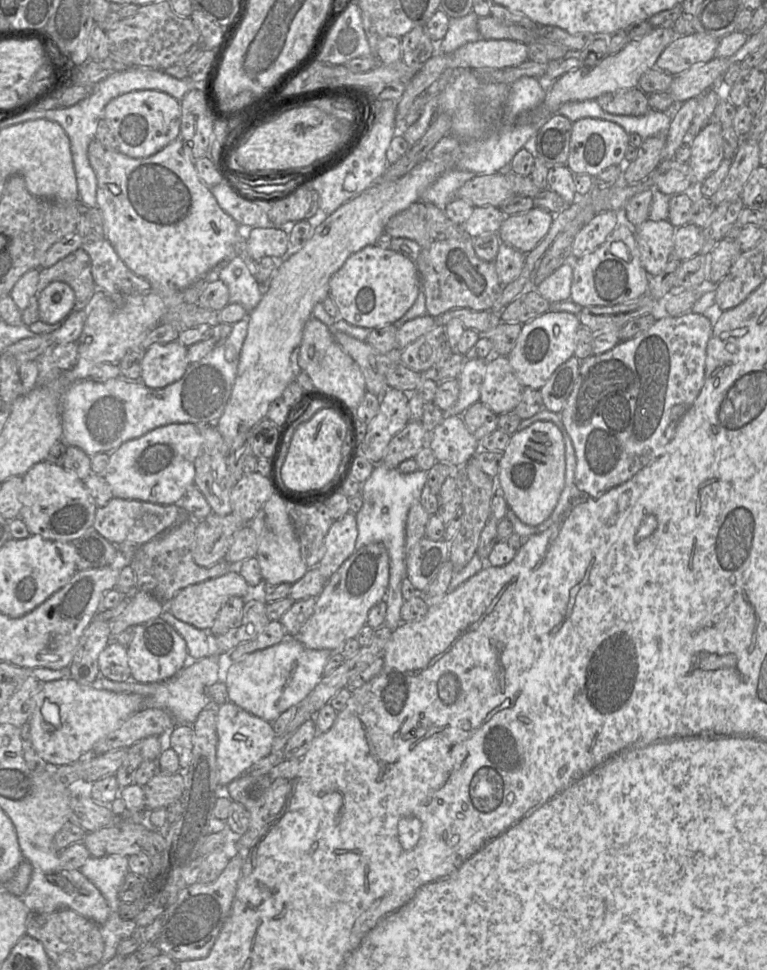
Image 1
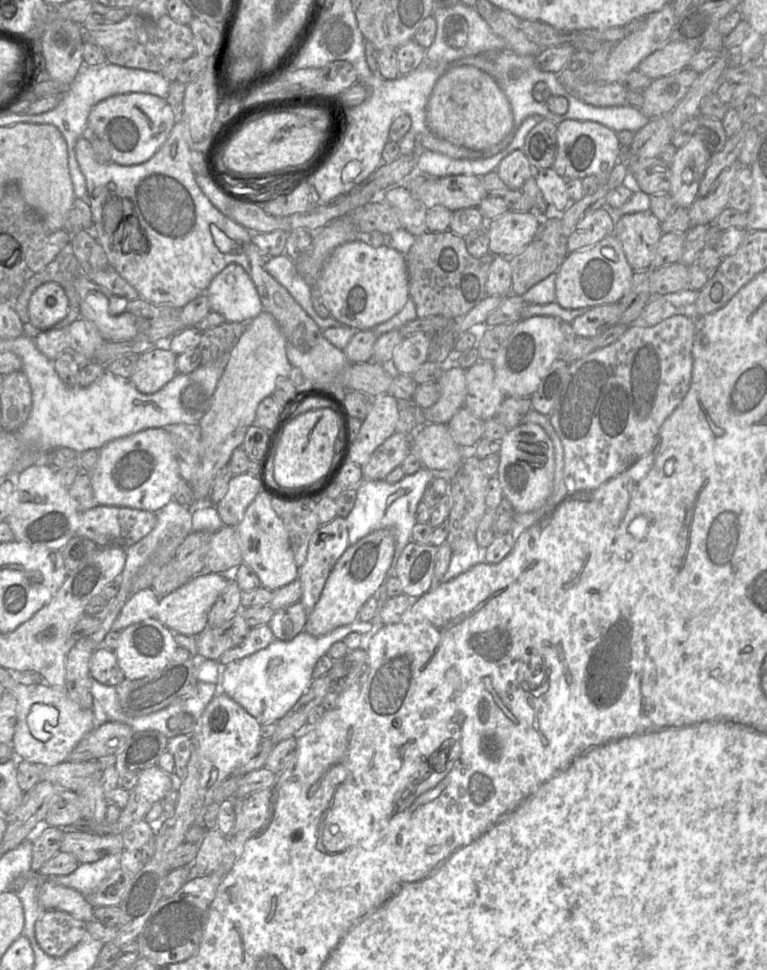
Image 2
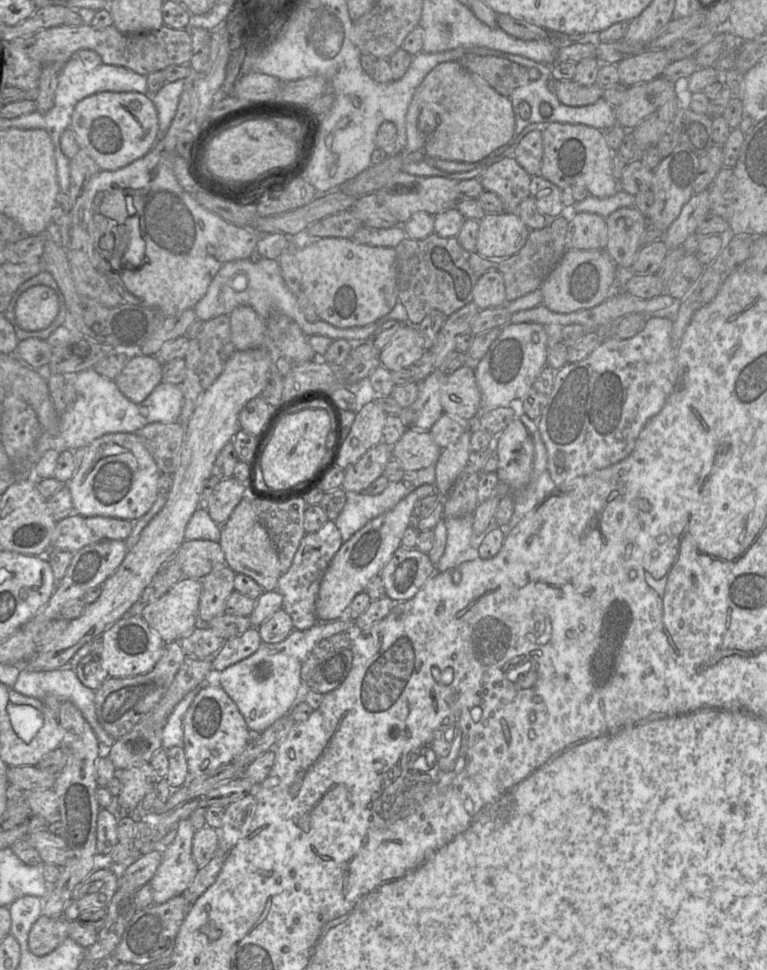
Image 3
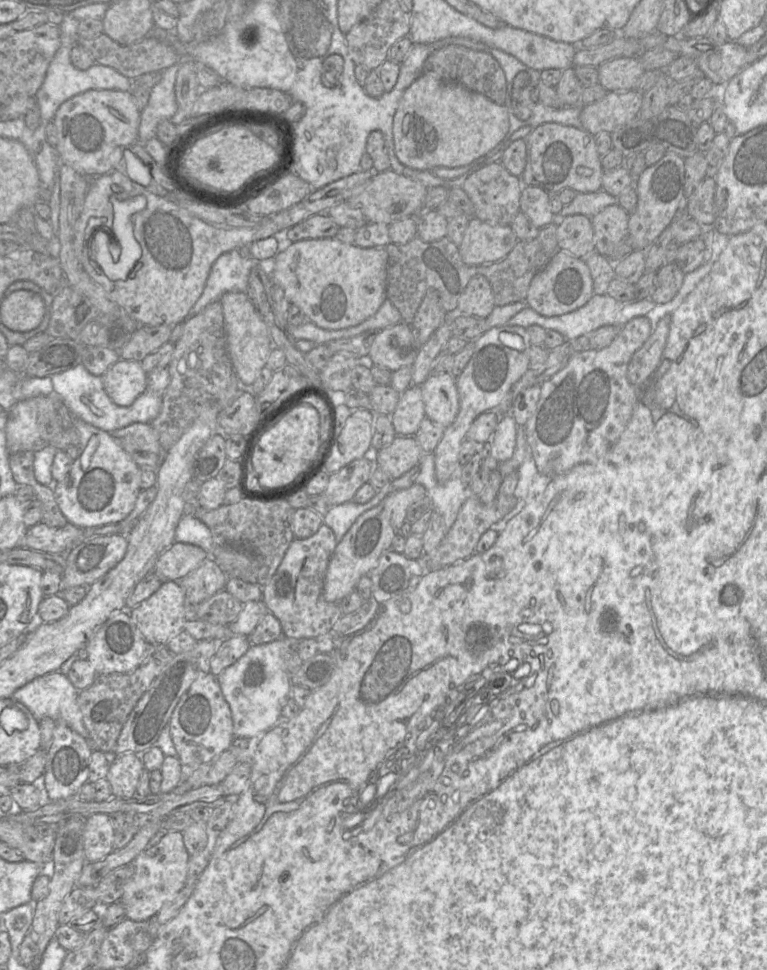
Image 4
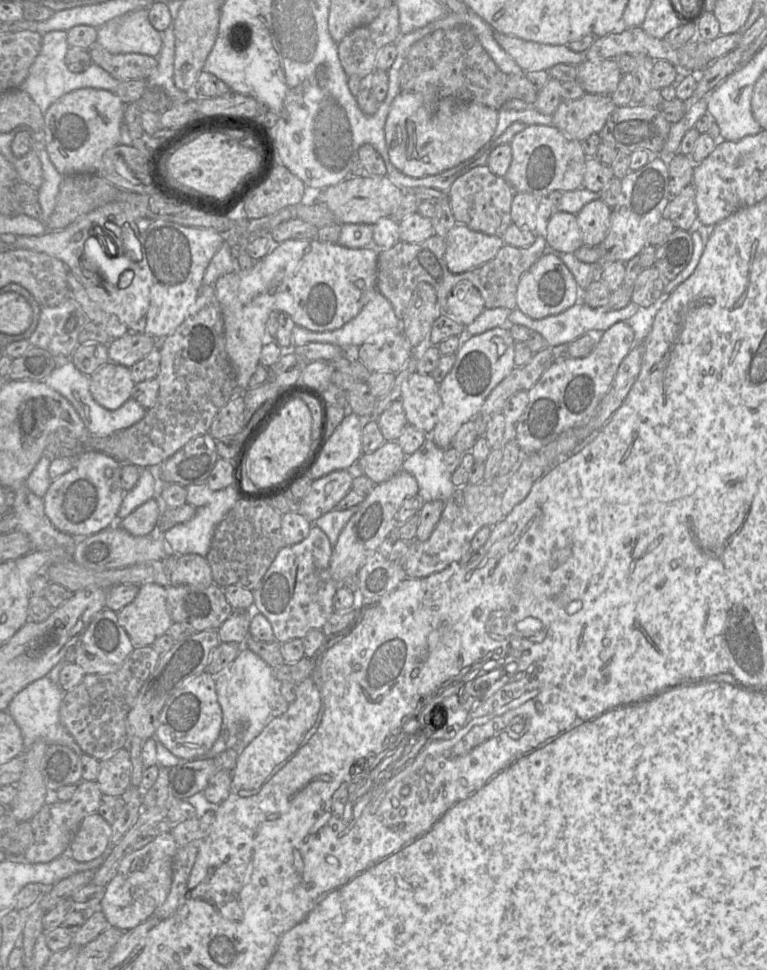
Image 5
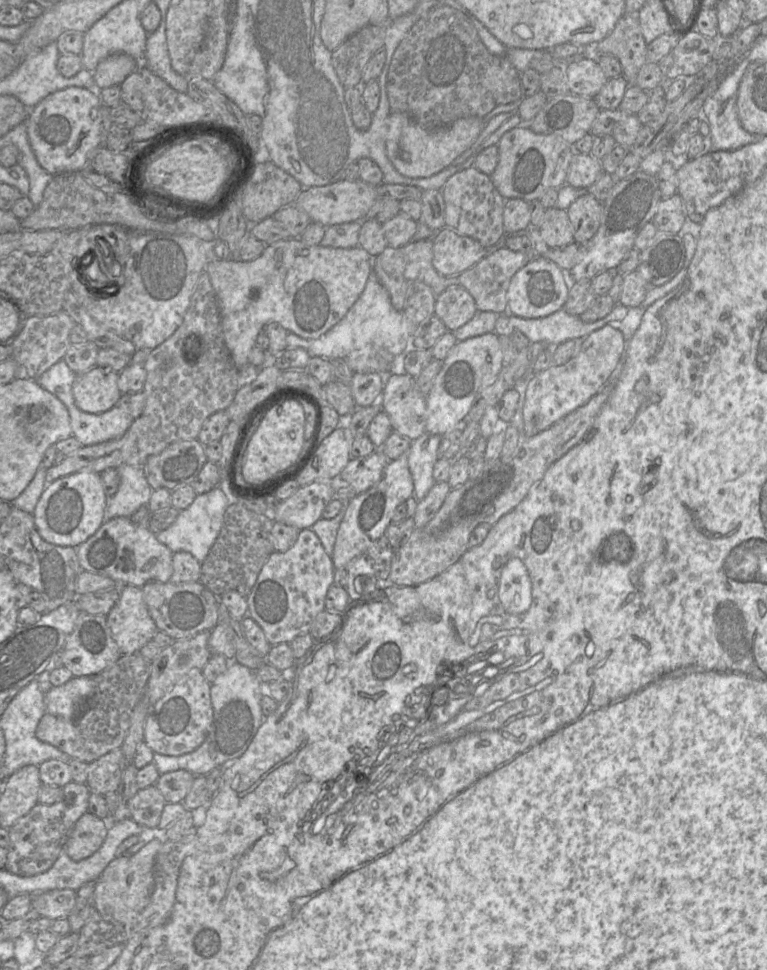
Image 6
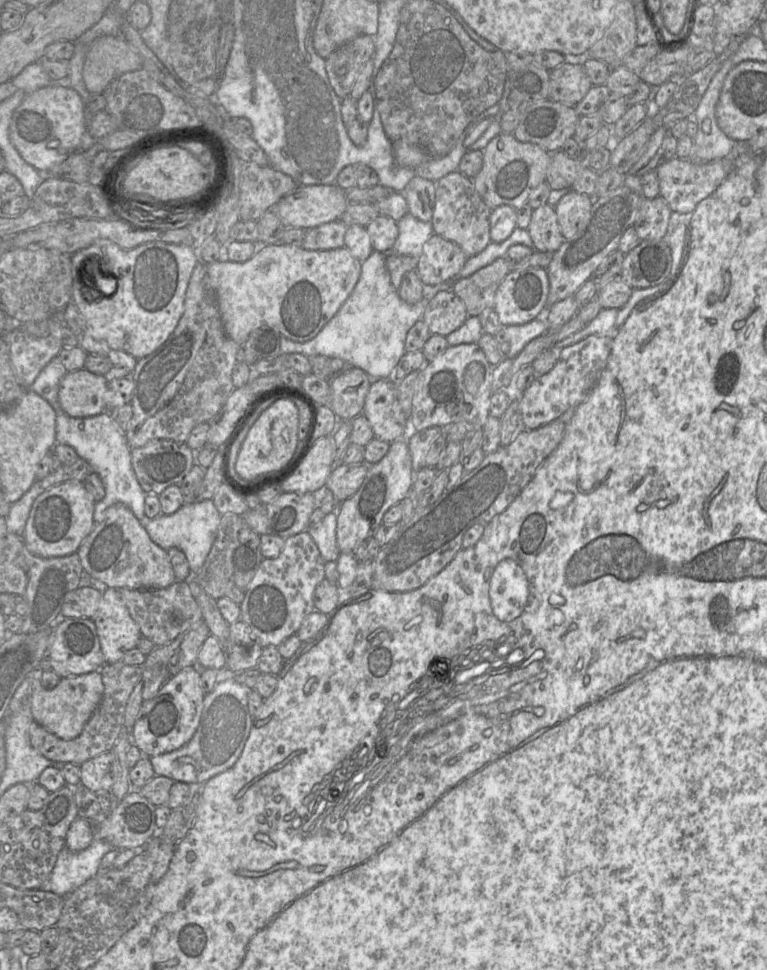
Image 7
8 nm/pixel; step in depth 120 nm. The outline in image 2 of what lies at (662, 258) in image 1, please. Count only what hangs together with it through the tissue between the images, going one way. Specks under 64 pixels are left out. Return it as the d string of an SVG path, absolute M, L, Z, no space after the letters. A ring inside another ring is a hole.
M650 212L624 214L615 220L613 234L621 242L626 260L634 271L650 268L663 235L660 223Z

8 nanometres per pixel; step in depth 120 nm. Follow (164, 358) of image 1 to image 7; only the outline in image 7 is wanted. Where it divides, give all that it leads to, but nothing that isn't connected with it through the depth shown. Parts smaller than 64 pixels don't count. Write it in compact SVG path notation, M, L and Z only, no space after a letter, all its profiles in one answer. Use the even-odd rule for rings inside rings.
M86 369L67 372L61 379L58 400L64 413L73 418L96 416L106 410L108 381Z

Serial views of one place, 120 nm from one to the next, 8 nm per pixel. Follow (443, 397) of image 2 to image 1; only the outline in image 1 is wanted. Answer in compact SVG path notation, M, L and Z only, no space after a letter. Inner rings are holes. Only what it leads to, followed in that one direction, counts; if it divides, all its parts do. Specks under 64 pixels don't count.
M489 359L466 360L458 376L459 396L456 403L447 411L446 415L462 416L473 404L480 400L480 389L484 379Z

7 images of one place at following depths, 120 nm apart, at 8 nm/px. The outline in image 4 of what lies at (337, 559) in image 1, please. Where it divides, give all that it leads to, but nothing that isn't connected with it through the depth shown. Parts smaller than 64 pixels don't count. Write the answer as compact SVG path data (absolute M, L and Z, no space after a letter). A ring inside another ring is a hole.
M324 523L307 539L294 539L274 575L263 585L261 601L280 622L283 636L289 639L316 638L332 630L343 615L338 603L327 602L323 597L324 578L329 561L337 546L333 531Z

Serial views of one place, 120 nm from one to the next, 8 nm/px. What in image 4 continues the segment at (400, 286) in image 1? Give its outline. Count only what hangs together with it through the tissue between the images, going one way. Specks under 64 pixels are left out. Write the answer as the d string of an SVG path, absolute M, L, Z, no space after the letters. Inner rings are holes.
M333 237L305 239L282 245L270 263L270 276L274 285L284 290L289 302L299 307L311 322L324 329L338 330L362 323L374 315L387 299L387 262L388 253L385 246L362 248Z

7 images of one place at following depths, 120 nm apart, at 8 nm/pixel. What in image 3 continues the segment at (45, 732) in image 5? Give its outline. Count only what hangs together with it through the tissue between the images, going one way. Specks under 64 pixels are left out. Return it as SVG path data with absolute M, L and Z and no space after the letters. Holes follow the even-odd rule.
M21 669L12 687L16 692L43 700L47 694L56 696L60 702L73 703L93 729L99 744L110 749L114 739L99 724L94 707L94 690L84 686L75 670L29 671Z

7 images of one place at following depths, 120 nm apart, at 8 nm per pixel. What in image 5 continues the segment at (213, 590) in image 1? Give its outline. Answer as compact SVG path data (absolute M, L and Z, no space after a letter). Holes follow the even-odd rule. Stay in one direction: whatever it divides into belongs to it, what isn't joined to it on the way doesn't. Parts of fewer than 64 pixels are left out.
M156 583L139 586L135 599L116 615L134 649L151 646L174 623L166 607L166 589Z

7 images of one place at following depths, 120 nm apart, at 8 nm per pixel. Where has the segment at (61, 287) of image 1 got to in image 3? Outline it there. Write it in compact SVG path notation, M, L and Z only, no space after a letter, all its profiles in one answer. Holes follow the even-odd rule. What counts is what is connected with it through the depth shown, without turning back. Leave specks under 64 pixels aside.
M31 287L19 296L14 312L17 325L22 330L44 330L58 315L58 296L50 287Z

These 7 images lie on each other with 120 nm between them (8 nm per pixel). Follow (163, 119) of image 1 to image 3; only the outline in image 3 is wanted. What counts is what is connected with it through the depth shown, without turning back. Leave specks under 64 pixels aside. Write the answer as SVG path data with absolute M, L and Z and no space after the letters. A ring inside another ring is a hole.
M102 92L81 100L72 114L70 129L80 149L84 150L100 170L114 171L142 158L150 152L159 139L157 110L150 95L136 92Z

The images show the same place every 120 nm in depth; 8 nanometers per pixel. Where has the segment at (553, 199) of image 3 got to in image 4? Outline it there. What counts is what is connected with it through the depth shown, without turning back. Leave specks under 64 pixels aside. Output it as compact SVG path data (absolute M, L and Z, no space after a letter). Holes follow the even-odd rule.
M524 186L520 197L520 211L538 228L552 223L554 213L547 191L536 186Z

